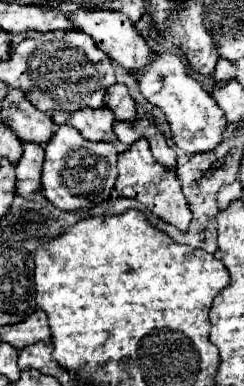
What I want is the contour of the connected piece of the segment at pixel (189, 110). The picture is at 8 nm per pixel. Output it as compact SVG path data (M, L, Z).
M157 54L153 58L153 62L145 68L141 68L141 72L135 74L139 80L139 88L141 94L155 106L161 108L161 112L165 114L169 126L171 126L171 138L173 142L191 154L199 154L199 152L211 152L215 150L221 140L223 140L223 132L227 130L227 120L223 110L219 108L219 104L213 100L211 94L207 94L201 84L187 74L185 64L169 54Z

